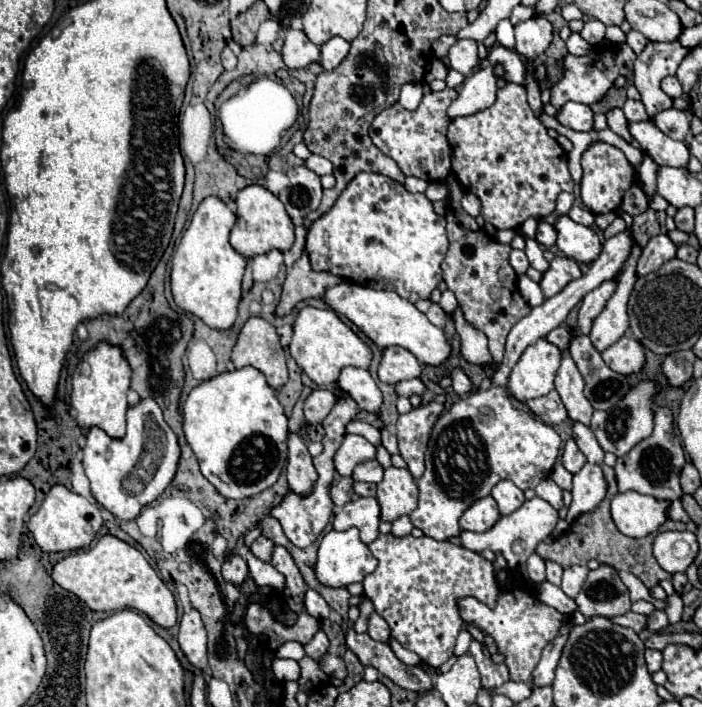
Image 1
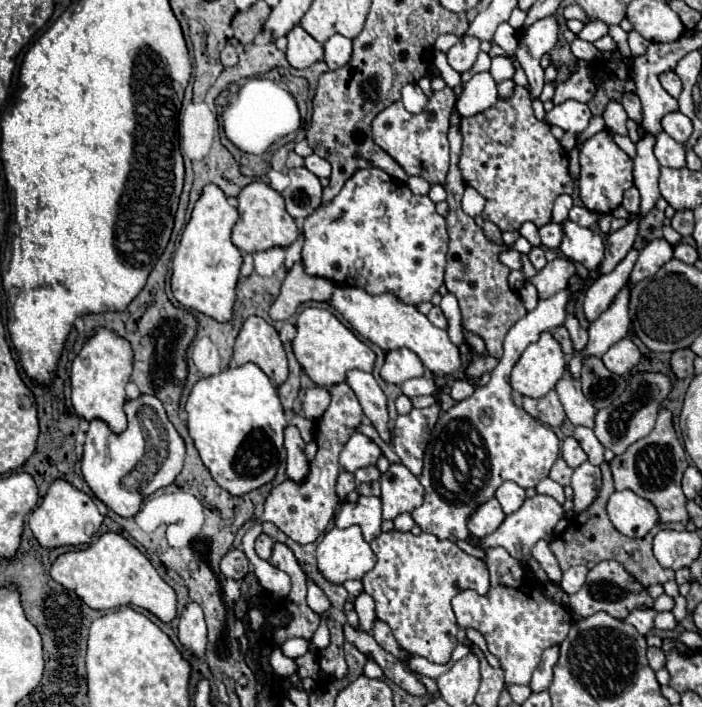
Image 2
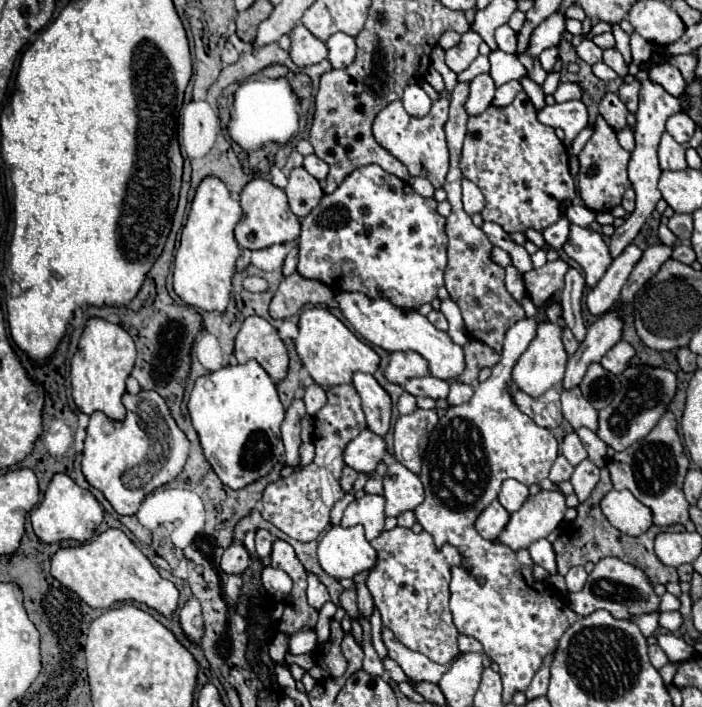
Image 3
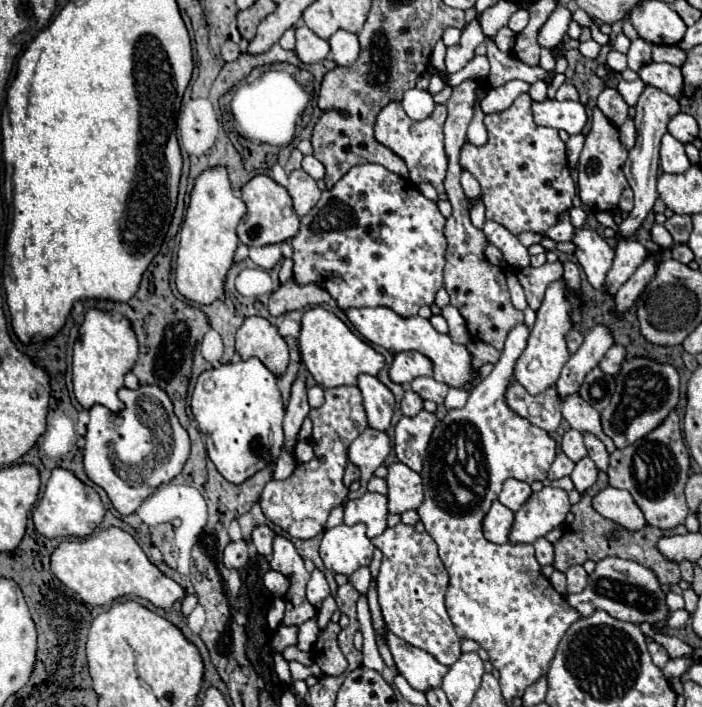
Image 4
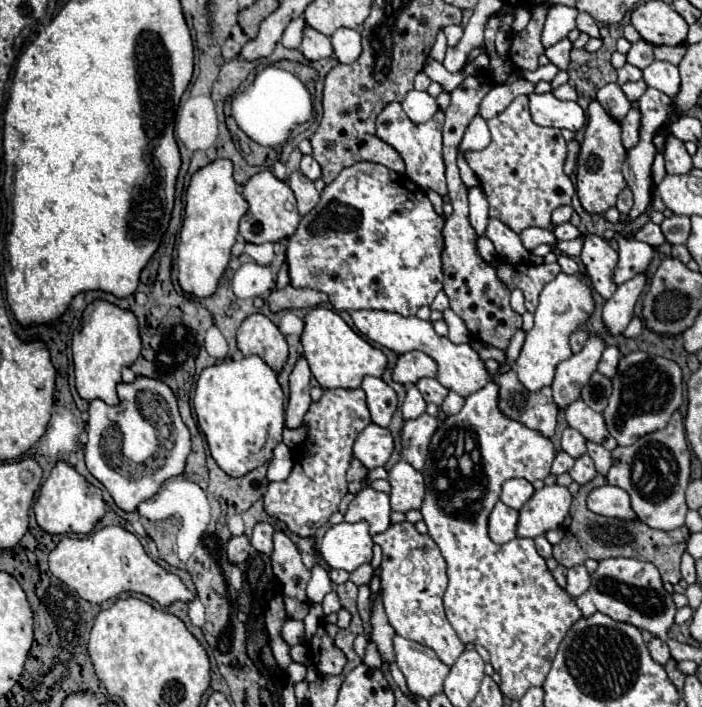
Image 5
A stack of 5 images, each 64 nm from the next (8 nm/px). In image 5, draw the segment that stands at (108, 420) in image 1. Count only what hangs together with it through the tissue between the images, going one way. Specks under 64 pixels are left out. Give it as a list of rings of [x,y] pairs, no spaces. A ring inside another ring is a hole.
[[[94,300],[82,312],[80,326],[76,328],[72,340],[72,356],[74,356],[74,372],[76,372],[76,390],[78,394],[92,402],[94,398],[104,400],[106,404],[118,404],[116,384],[120,382],[120,370],[124,366],[132,366],[140,356],[140,330],[138,318],[134,312],[124,310],[106,300]]]

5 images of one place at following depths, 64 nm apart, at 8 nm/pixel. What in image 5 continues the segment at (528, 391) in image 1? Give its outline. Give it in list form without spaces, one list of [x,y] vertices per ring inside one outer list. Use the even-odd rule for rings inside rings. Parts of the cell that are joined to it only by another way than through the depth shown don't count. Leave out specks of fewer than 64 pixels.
[[[560,272],[552,282],[544,286],[544,290],[540,292],[540,304],[534,312],[534,328],[526,332],[524,346],[514,366],[520,382],[528,390],[538,392],[540,388],[552,384],[556,364],[572,356],[568,342],[570,334],[576,332],[592,316],[592,312],[594,312],[594,298],[592,298],[588,274],[570,276]]]

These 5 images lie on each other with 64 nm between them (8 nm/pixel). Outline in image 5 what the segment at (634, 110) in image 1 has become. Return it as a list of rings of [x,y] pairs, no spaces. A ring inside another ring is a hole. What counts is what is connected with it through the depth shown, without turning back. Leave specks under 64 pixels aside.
[[[640,80],[640,82],[628,82],[628,84],[624,84],[622,86],[622,90],[624,90],[624,94],[628,96],[628,100],[630,102],[634,102],[634,100],[638,100],[644,92],[646,92],[646,82],[644,80]]]

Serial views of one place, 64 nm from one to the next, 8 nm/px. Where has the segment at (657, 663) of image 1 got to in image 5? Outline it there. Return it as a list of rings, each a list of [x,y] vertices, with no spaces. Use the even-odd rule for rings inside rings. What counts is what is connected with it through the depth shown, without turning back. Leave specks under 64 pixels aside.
[[[652,638],[648,642],[648,650],[650,650],[650,656],[658,662],[658,664],[666,664],[670,660],[670,650],[668,650],[668,644],[660,638]]]

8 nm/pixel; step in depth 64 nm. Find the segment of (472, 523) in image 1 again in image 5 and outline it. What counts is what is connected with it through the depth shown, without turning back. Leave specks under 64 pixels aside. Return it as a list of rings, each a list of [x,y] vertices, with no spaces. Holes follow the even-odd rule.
[[[496,502],[492,514],[490,514],[490,538],[496,544],[510,542],[516,538],[516,528],[518,526],[518,510],[508,508],[502,502]]]

